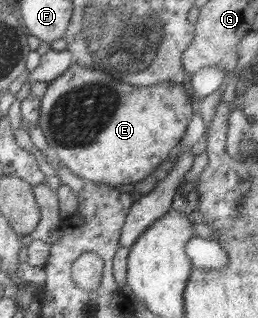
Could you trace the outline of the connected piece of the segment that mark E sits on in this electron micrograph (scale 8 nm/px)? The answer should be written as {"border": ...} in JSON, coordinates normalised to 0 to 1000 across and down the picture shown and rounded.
{"border":[[[291,195],[252,230],[190,261],[159,314],[151,396],[194,472],[233,513],[279,544],[368,579],[457,585],[543,569],[647,503],[674,459],[694,459],[725,418],[725,396],[760,349],[760,324],[721,261],[620,261],[539,274],[457,258],[395,223],[322,211]]]}

